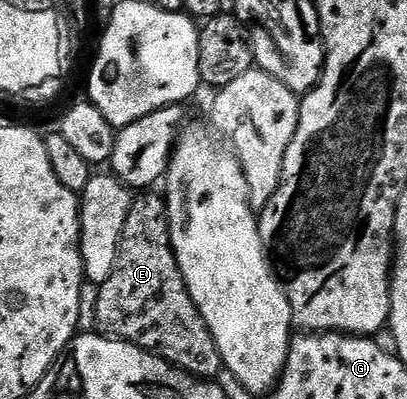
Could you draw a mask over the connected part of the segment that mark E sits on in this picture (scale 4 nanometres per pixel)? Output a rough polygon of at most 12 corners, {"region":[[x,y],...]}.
{"region":[[140,193],[95,330],[198,379],[218,345],[172,251],[168,205]]}

